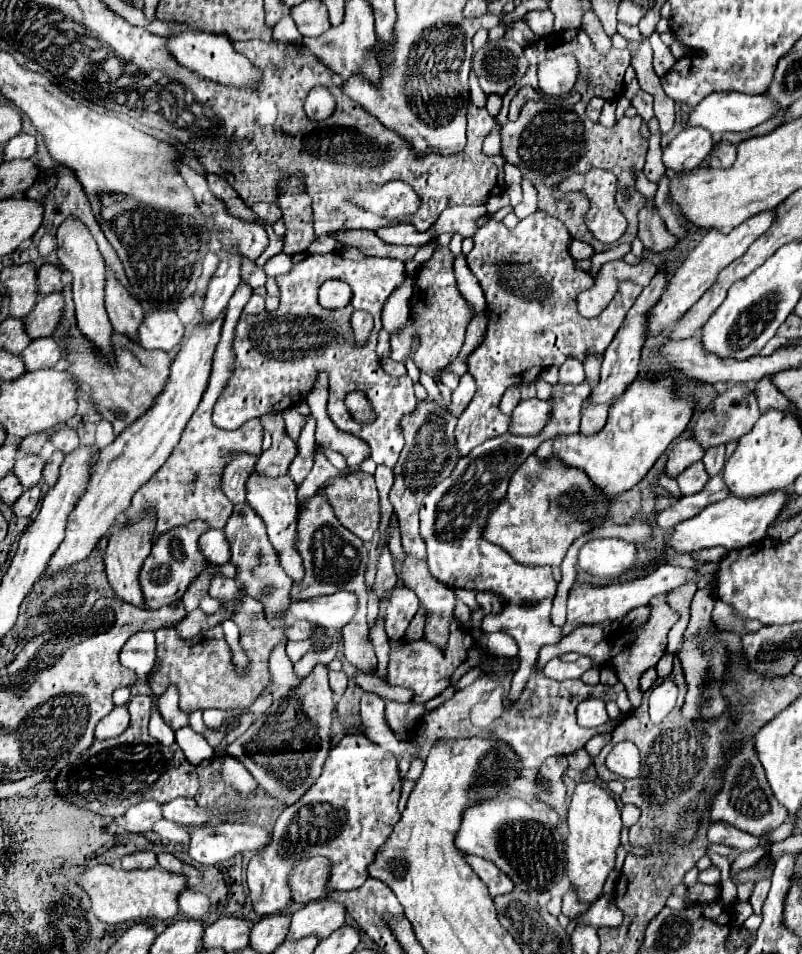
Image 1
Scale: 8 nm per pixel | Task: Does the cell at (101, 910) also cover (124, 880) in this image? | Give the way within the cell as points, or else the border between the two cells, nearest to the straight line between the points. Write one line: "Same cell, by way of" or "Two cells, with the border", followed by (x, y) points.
Same cell, by way of (115, 895)

